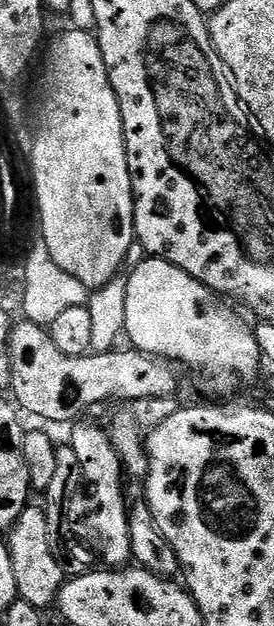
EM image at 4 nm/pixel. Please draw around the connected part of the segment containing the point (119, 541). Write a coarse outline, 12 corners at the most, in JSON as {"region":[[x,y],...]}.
{"region":[[96,423],[71,428],[109,568],[133,562],[123,459]]}

